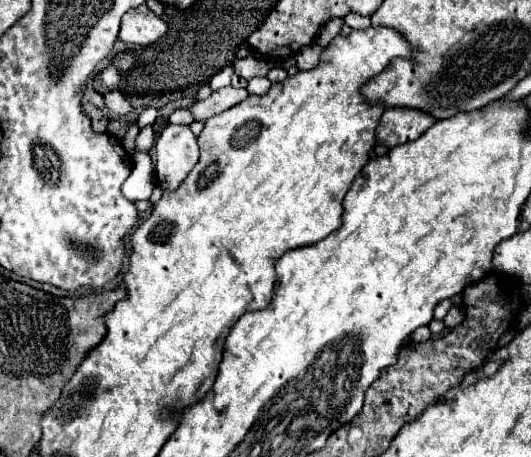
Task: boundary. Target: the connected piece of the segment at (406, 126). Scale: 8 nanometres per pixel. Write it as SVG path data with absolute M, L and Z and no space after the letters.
M386 108L376 128L376 140L388 148L416 140L436 120L414 108Z

